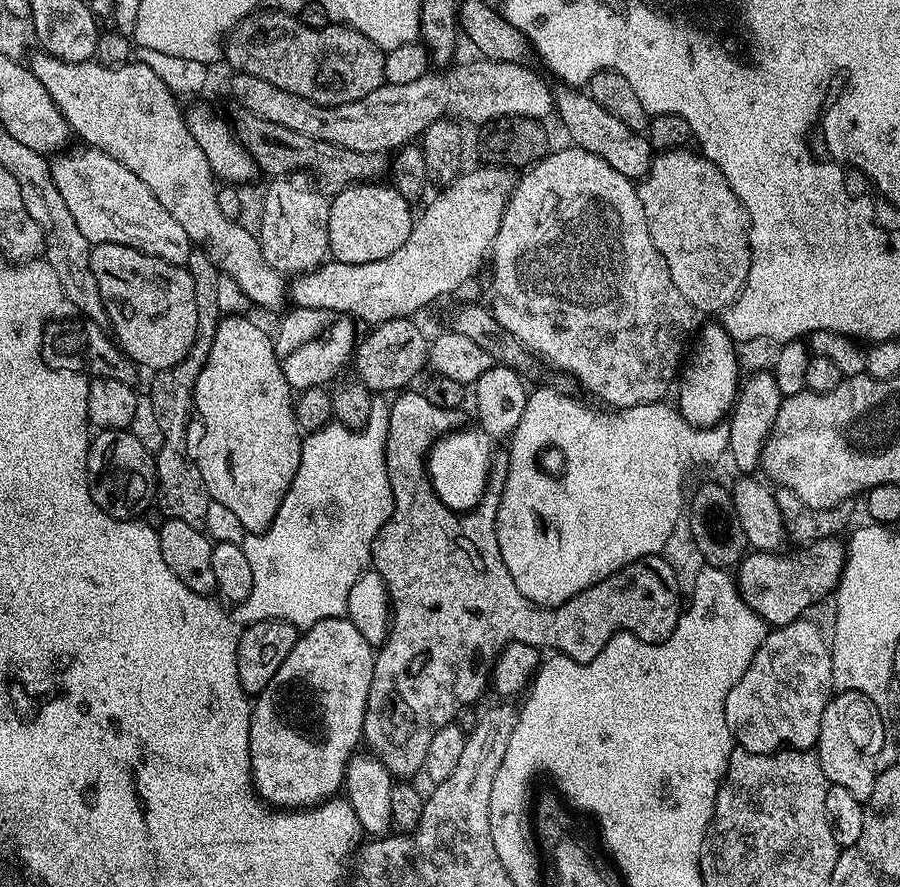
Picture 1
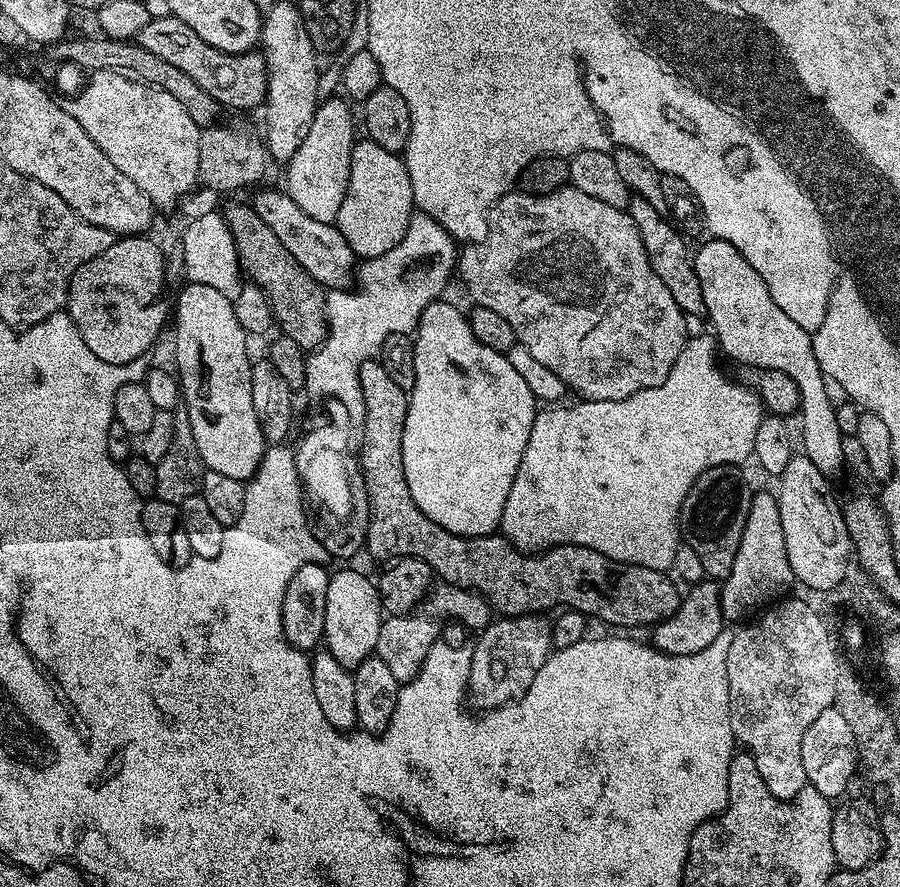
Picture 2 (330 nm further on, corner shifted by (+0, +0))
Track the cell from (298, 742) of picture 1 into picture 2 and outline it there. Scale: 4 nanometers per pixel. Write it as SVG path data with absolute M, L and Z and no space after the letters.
M344 566L329 575L326 590L326 626L323 643L342 667L355 670L376 651L378 634L386 619L375 581L362 572Z

